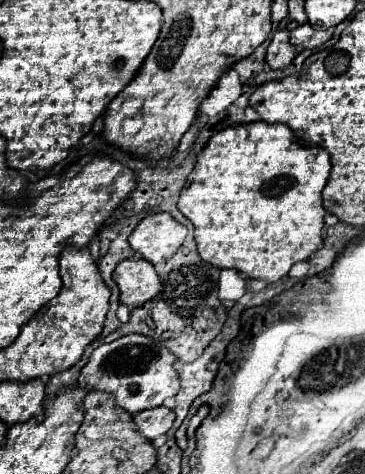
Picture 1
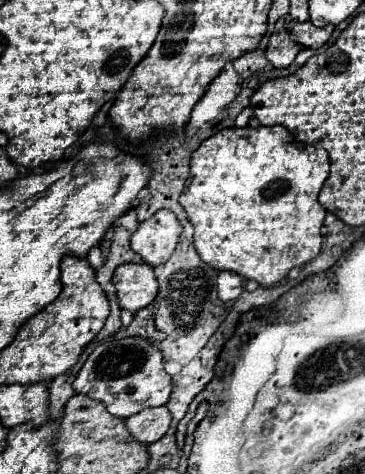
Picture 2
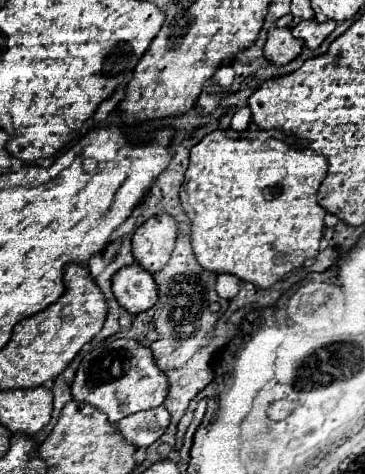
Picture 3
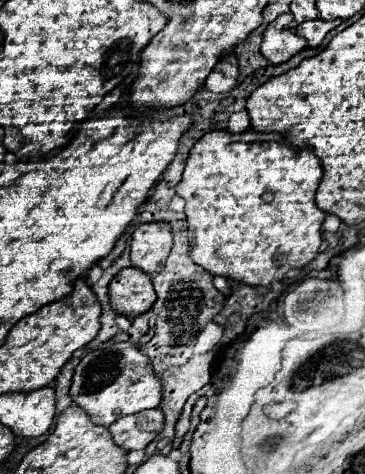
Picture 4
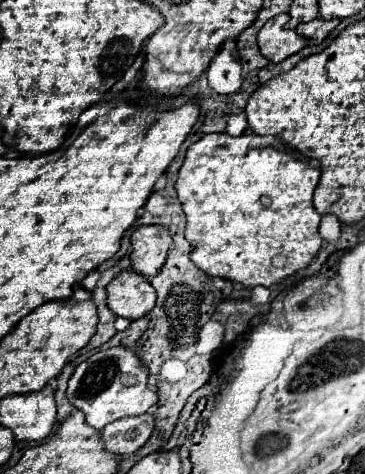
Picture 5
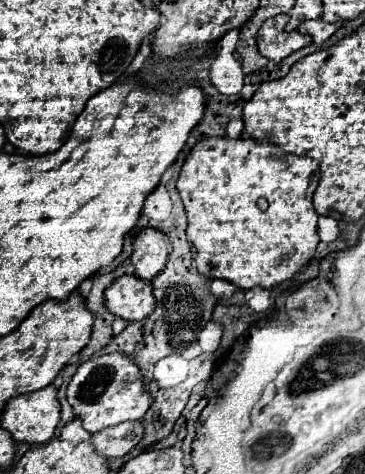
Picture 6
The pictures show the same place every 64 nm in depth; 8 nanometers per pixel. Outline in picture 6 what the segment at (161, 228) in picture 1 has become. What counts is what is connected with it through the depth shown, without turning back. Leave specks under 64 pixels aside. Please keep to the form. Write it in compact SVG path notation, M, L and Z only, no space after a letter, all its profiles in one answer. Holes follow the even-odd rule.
M144 228L134 236L132 242L132 264L134 264L134 274L144 280L152 280L166 264L166 258L170 254L170 240L164 232L156 228Z

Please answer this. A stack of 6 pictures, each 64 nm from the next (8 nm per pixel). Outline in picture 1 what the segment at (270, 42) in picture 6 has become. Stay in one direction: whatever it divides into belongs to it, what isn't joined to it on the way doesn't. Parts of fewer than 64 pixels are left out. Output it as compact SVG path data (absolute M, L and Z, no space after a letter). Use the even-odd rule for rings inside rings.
M272 40L266 52L266 62L270 64L272 70L282 70L286 66L290 66L290 62L296 56L296 48L292 48L290 42L278 42Z

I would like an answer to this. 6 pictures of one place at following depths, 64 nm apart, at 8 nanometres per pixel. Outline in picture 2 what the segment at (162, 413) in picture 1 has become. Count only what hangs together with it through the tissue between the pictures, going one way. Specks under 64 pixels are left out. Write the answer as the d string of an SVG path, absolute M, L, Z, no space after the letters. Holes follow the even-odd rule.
M158 406L158 408L146 408L136 416L130 416L126 420L126 426L138 442L152 444L168 432L170 420L172 420L170 410L166 406Z

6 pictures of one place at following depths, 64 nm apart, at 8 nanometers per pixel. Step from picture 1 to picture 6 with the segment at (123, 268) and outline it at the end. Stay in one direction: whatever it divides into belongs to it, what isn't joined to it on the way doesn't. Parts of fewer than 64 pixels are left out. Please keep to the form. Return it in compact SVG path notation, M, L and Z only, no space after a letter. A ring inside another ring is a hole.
M124 274L106 288L106 308L126 322L144 320L152 314L154 294L150 280Z

